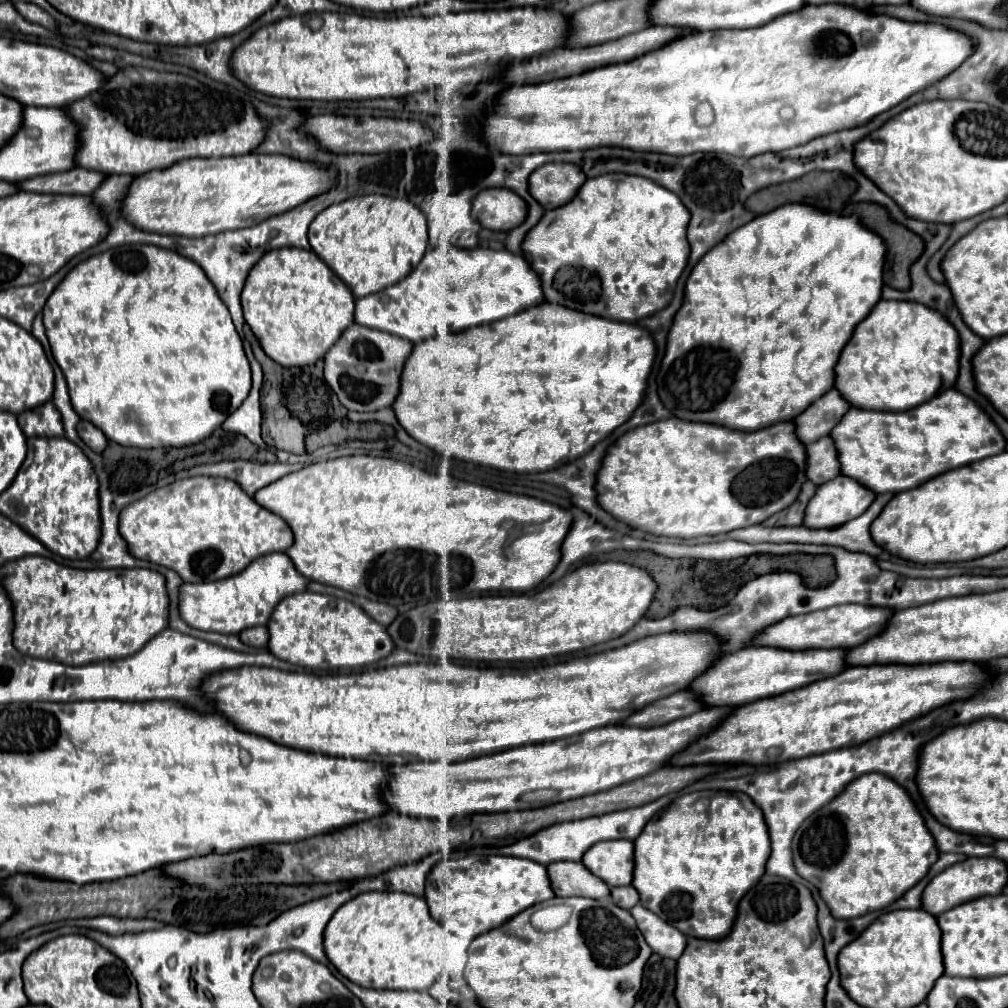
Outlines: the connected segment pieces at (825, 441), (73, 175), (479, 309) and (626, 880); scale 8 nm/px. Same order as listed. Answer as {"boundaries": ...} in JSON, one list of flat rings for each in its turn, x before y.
{"boundaries":[[[832,436,820,438,818,442,812,442,808,446,808,472,806,474,818,486,840,474,838,450,834,446]],[[74,168,66,174,46,174,42,178,30,178,20,182,26,192,46,192,46,194,94,194,94,190,104,182,106,174,86,168]],[[442,244,434,250,428,250,420,266,414,268,414,272,408,274,408,278,404,278,402,282,388,286,386,290,378,294,370,294,366,298,356,300,356,322,366,328,376,328,382,332,396,334,416,344,426,338,432,338,440,324,448,326,450,330,466,330,472,326,490,324,490,322,508,318,534,304,540,304,542,300,544,300,544,294,538,282,538,274,534,274,532,266,526,262,524,256,512,254,506,248,504,250,490,250,490,248,464,250,454,244]],[[630,840,598,842,584,854,582,862,610,888,630,886,634,880,634,844]]]}

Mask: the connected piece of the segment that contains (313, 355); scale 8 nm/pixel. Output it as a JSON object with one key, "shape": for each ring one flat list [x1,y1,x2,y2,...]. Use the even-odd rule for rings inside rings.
{"shape":[[282,248,264,254,246,278,242,308,244,320,260,340,264,352,284,368,312,366,316,360,324,358,324,354,338,342,342,332,354,324,354,296,350,288,312,250,302,248]]}

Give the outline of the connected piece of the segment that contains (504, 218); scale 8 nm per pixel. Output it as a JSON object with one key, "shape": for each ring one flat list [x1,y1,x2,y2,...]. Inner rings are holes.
{"shape":[[486,188,472,200,472,216,482,228,494,232,510,232,524,224,528,216,526,202,508,188]]}

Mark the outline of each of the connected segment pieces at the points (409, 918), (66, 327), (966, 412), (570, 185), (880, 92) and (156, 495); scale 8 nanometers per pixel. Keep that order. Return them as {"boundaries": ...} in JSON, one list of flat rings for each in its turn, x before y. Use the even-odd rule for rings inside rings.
{"boundaries":[[[366,892,332,916,324,930,324,950,338,972,358,986,426,992,434,984,434,942,428,940,428,934,444,934,444,926,432,918,424,898,402,892]],[[134,244,134,246,122,246,122,248,102,252,80,262,66,274,64,282,58,284,54,294,48,298,44,306,44,328,52,346,52,356,66,376,74,410,78,412,80,418,98,426,106,434,106,438,122,446,160,448,160,446,188,446,200,442,208,438,246,400,252,388,250,364,244,354,242,340,216,288,212,286,212,282,206,278,204,270,196,262,190,262,188,258,182,258,180,254,166,248,156,248,150,244]],[[956,388,904,412,854,408,834,428,834,438,838,438,838,450,842,450,842,474,858,478,876,494,910,490,942,472,1006,450,1006,438,1002,438,994,420]],[[544,164,530,176,530,194,544,206,544,210,554,210,570,202,582,182,586,182,586,174,576,164]],[[834,2,804,6,758,28,694,32,630,62,594,68,546,84,512,86,500,94,496,106,488,112,484,138,492,150,510,154,598,146,654,150,674,156,726,152,748,158,764,152,780,152,834,130,862,126,912,94,934,86,974,54,974,42,970,34,938,22,906,22],[864,32,874,36,872,42,866,44,862,40],[700,102,710,102,714,108,714,122,710,126,696,126,692,118,692,106]],[[192,476,176,480,128,504,120,514,120,534,128,542,132,556,170,566,182,578,186,578,186,582,212,582,234,576,242,572,254,558,270,552,286,552,294,542,290,526,280,516,254,502,254,498,248,496,234,480,216,476]]]}

